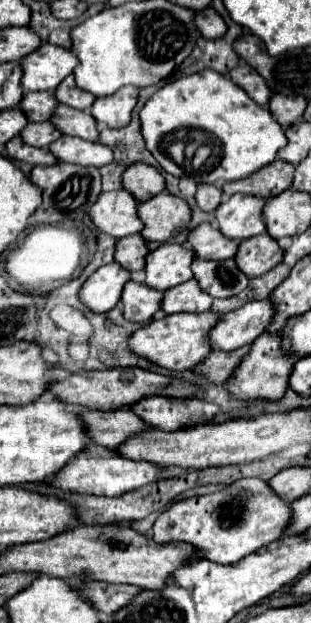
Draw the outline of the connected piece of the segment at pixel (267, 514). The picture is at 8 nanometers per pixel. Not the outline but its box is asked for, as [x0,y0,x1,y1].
[152,478,290,564]

